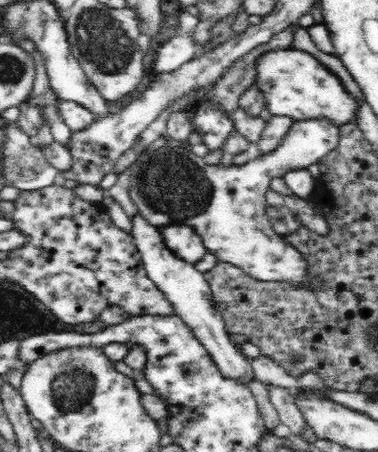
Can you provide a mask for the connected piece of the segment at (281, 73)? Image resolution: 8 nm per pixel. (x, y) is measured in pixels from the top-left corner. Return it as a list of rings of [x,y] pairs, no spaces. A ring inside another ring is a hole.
[[[292,48],[264,51],[255,58],[254,73],[254,85],[264,97],[272,116],[285,116],[297,121],[323,115],[334,119],[340,126],[354,121],[357,104],[340,81],[308,52]]]

